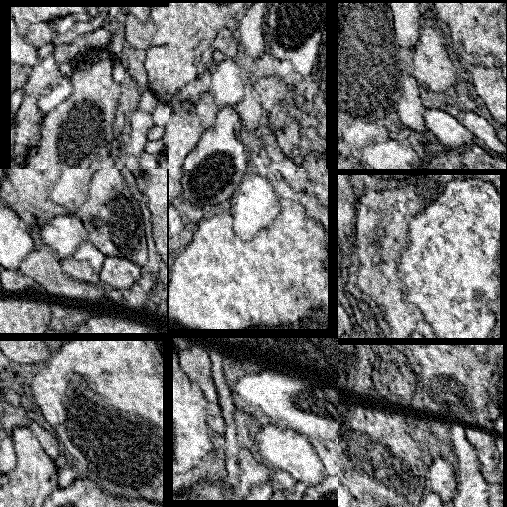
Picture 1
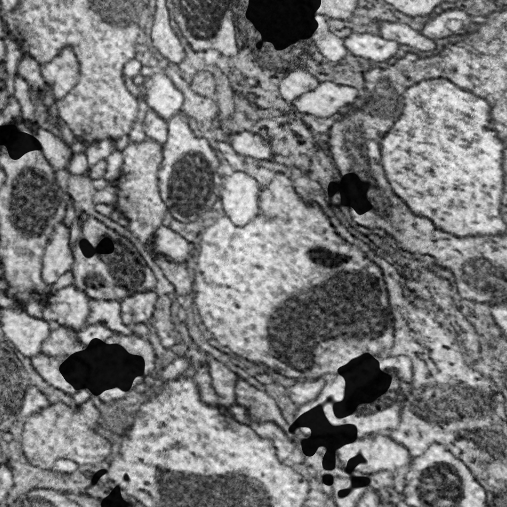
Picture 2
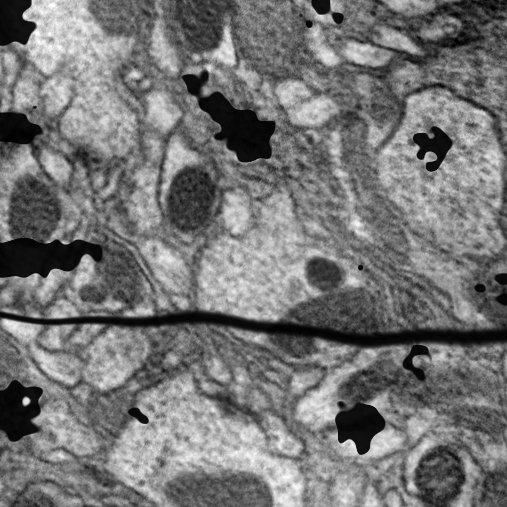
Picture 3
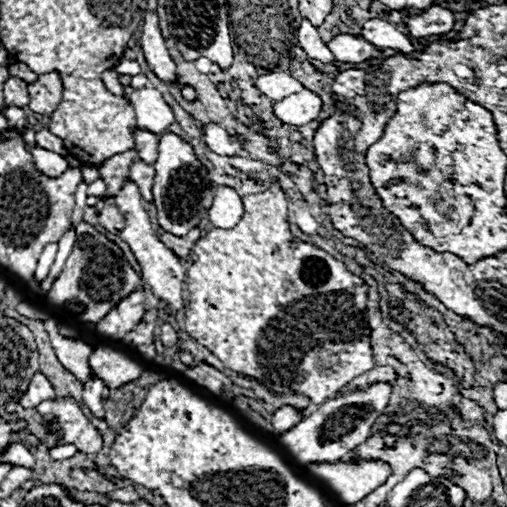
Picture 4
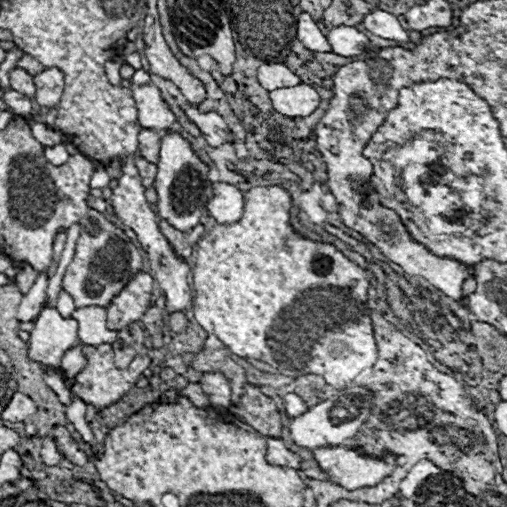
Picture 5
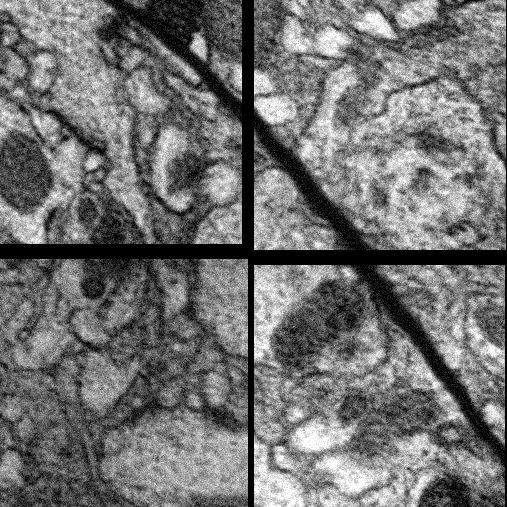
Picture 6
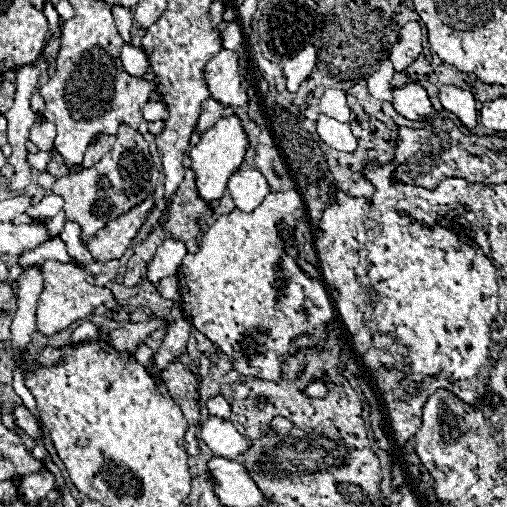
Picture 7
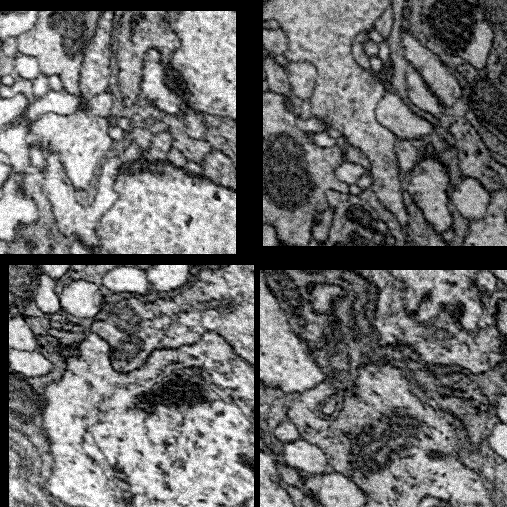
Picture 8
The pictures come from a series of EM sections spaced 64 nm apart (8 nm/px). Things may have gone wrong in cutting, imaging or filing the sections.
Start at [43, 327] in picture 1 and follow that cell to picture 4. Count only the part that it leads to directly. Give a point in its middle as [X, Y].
[77, 429]

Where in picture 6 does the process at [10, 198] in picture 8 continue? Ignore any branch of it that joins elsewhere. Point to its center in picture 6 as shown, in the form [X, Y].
[8, 475]

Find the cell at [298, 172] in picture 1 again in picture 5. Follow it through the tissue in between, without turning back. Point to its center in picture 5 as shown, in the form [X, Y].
[215, 130]

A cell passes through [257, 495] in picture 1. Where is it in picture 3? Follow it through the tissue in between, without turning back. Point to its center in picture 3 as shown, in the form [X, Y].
[372, 506]

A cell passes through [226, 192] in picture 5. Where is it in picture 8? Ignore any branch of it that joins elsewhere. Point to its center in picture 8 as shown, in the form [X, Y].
[470, 198]

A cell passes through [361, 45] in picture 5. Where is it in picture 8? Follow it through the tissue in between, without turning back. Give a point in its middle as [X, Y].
[82, 299]

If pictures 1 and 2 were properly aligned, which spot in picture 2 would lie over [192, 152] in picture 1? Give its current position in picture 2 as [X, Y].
[162, 165]

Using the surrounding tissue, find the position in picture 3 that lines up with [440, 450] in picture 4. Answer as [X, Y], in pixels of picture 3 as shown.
[449, 420]

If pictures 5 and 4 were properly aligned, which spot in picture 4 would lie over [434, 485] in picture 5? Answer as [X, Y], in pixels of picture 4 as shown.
[424, 498]

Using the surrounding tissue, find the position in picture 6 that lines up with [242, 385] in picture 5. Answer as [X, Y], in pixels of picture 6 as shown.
[242, 384]

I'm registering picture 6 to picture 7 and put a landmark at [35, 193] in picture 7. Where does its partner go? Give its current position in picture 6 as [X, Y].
[26, 304]

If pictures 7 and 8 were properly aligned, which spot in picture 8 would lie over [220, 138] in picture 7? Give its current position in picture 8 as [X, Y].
[429, 165]

